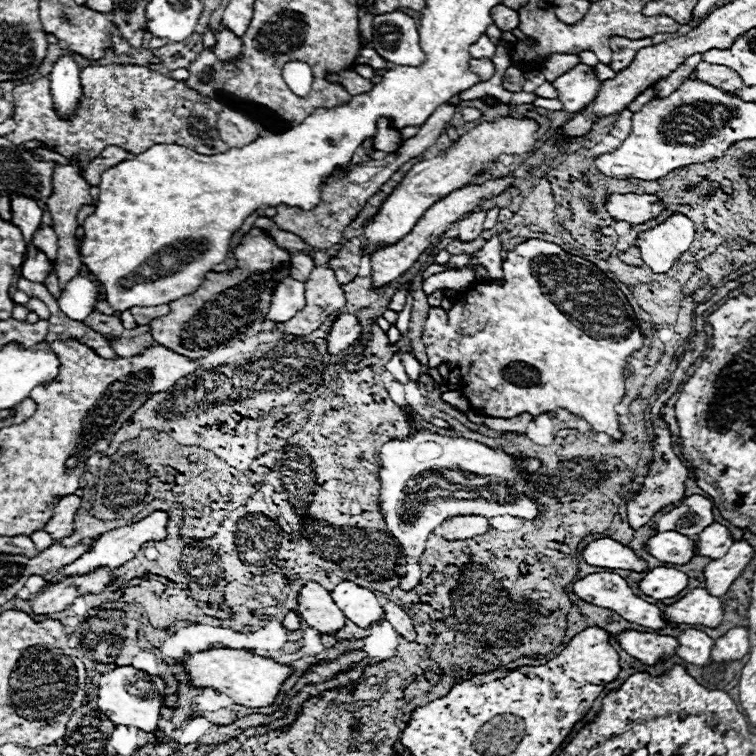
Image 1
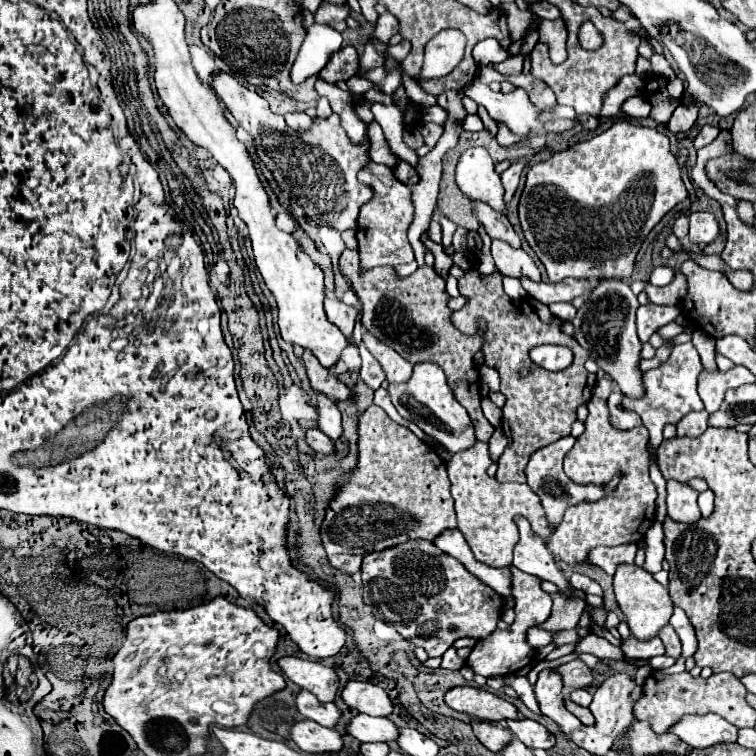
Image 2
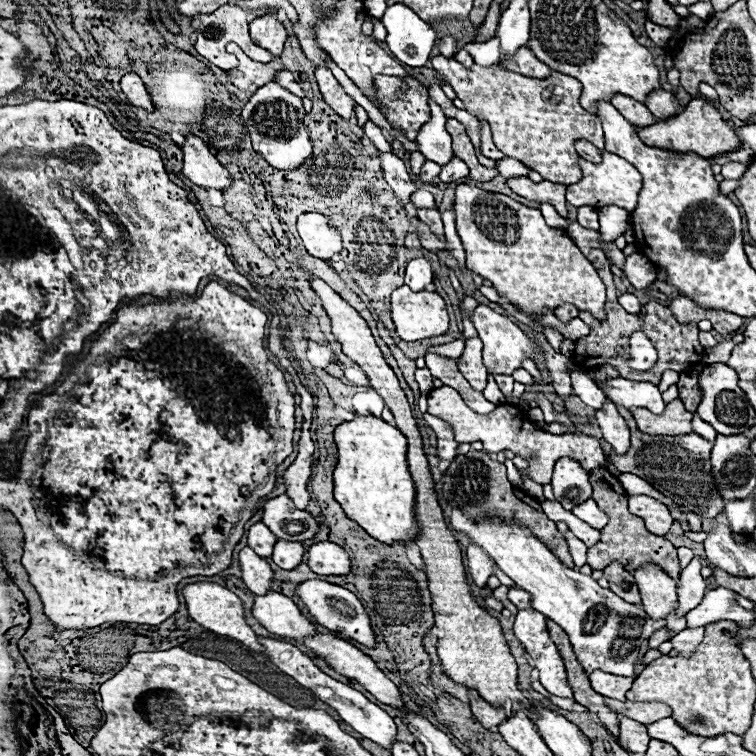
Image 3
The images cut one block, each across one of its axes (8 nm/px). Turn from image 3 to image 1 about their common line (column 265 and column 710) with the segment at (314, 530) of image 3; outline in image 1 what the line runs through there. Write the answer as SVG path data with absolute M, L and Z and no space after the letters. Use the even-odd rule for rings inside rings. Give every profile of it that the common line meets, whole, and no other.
M692 494L680 506L670 506L662 510L654 520L656 532L682 532L684 536L696 536L706 526L714 522L712 516L712 502L704 496Z

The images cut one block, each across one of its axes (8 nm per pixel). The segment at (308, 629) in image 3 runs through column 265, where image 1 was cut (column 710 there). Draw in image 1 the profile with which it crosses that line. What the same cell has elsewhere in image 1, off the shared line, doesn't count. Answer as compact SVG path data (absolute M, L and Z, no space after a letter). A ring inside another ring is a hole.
M692 588L688 594L674 604L662 608L662 614L670 624L704 624L704 626L718 626L722 620L722 604L716 596L710 596L704 588Z

